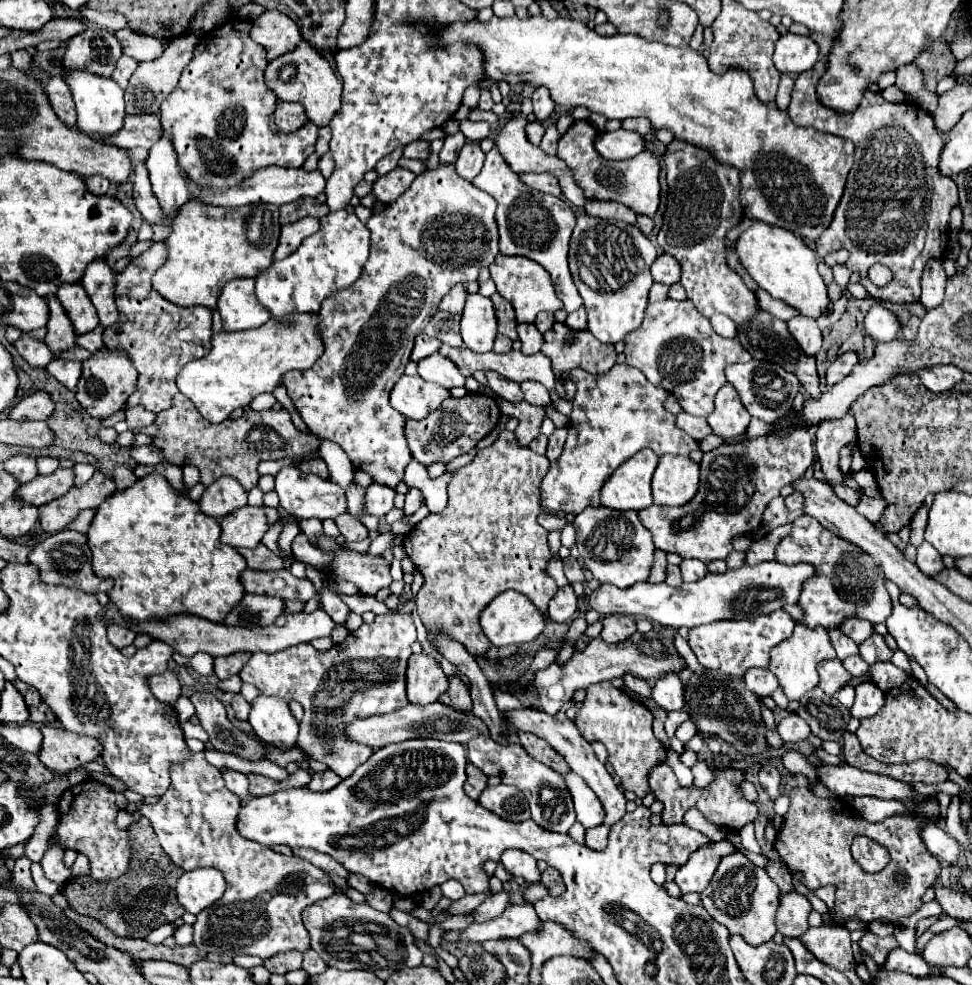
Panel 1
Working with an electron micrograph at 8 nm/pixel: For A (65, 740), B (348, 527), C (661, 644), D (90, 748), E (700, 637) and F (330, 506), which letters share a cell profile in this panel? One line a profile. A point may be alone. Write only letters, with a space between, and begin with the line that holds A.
A D
B
C
E
F

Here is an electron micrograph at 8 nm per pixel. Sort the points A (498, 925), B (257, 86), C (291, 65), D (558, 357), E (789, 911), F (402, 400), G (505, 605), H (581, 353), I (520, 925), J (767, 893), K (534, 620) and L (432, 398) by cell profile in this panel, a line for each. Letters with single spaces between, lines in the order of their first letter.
A I
B
C
D H
E
F L
G K
J

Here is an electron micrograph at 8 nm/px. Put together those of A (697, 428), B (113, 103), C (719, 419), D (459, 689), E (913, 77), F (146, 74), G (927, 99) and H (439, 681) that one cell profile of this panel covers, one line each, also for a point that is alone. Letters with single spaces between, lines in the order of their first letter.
A
B
C
D
E G
F
H

